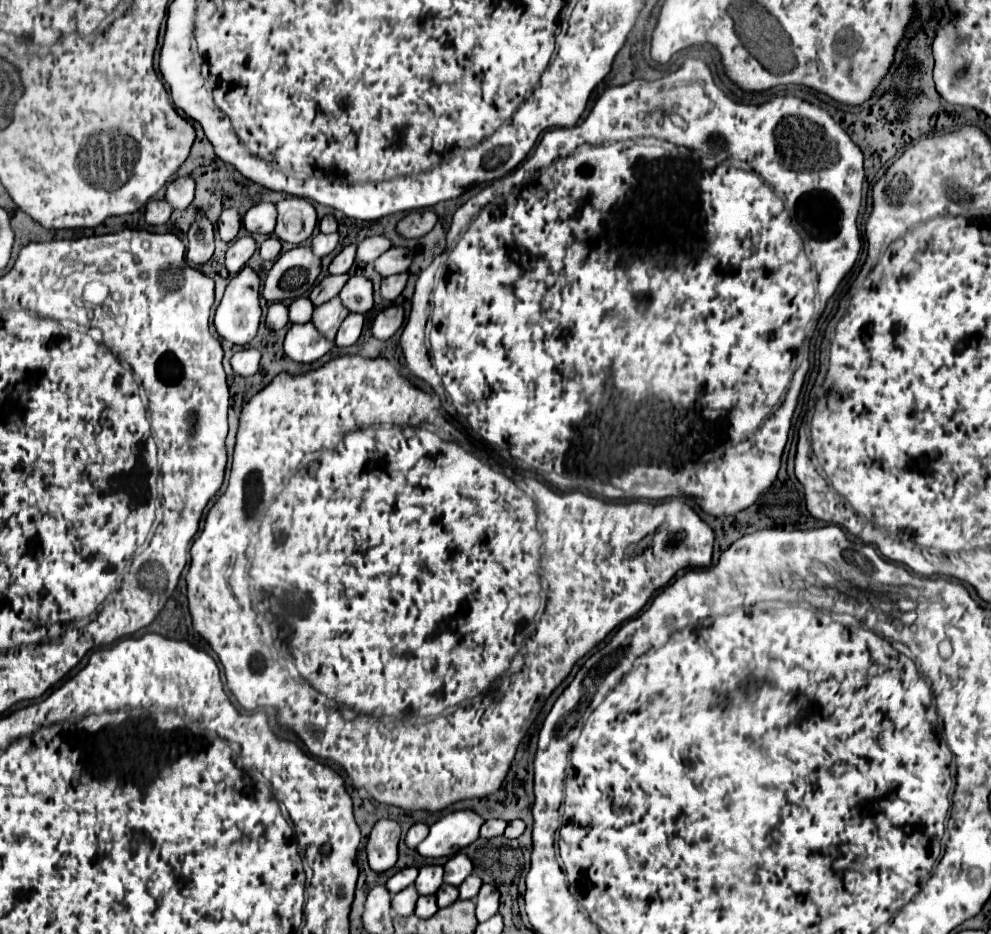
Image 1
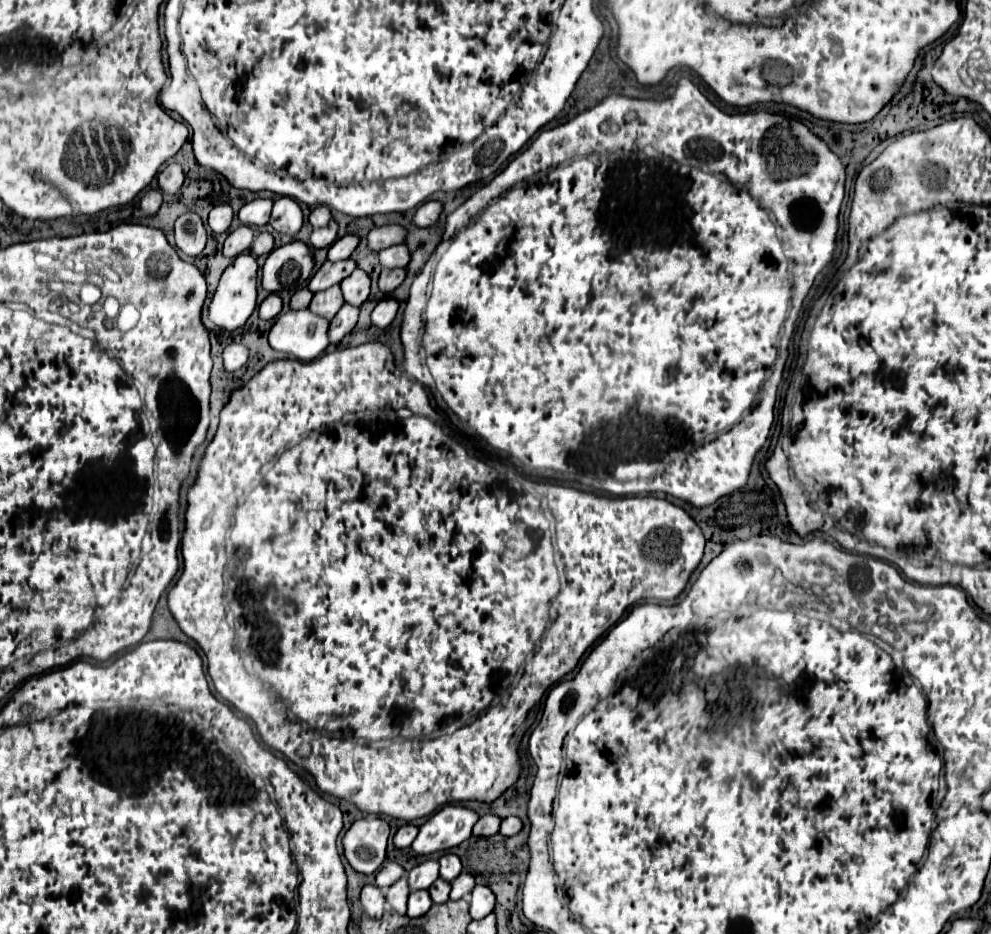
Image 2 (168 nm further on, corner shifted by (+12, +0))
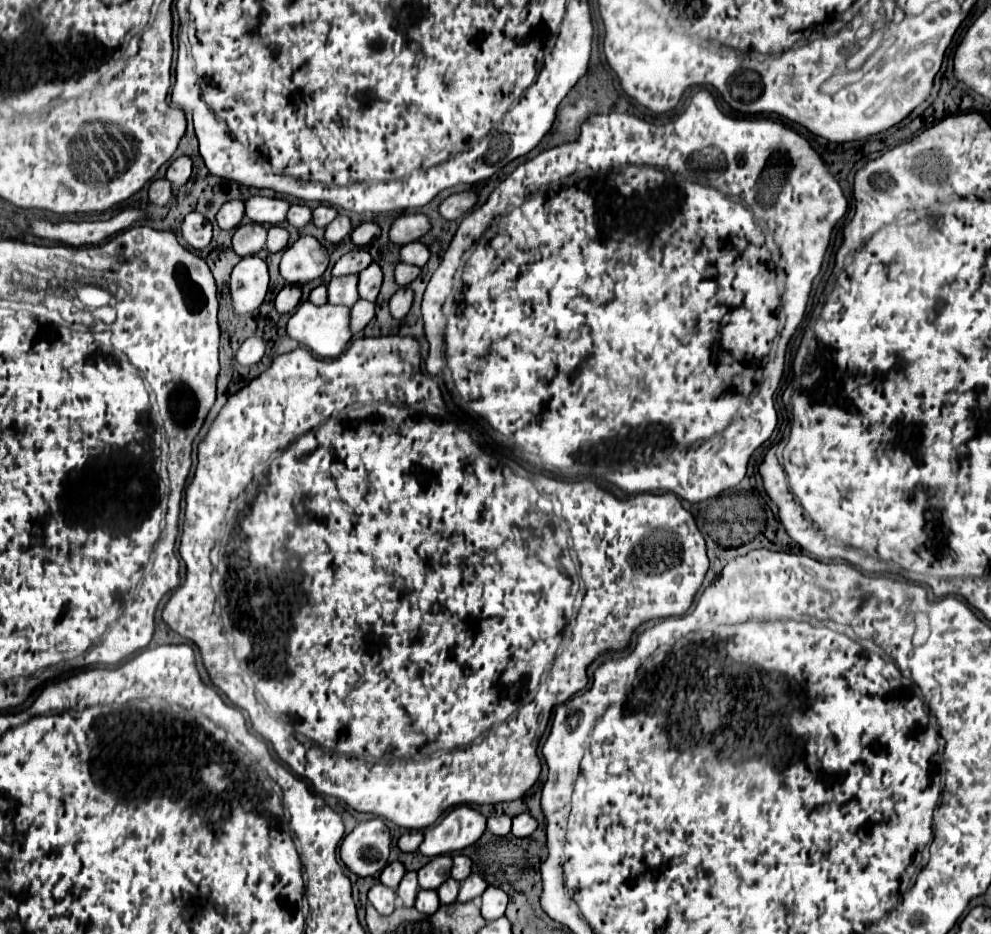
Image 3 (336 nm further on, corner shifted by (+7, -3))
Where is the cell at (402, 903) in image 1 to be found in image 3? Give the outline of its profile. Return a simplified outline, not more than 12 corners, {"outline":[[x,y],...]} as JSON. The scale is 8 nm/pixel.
{"outline":[[405,873],[397,897],[405,907],[413,907],[419,891],[417,873]]}

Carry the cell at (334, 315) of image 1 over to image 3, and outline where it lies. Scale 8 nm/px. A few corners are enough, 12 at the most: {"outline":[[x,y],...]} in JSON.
{"outline":[[357,275],[333,277],[327,303],[351,307],[359,299]]}

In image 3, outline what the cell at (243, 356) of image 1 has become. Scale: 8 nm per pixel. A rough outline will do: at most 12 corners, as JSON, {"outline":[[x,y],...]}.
{"outline":[[251,337],[235,353],[235,361],[251,367],[265,353],[263,341]]}

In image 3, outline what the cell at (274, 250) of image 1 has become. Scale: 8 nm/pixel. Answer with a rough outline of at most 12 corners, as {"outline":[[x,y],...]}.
{"outline":[[269,227],[265,249],[269,253],[283,251],[289,233],[283,227]]}

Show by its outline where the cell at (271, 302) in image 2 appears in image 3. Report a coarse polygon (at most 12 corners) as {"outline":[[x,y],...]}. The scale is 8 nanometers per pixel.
{"outline":[[285,285],[275,297],[279,313],[291,313],[299,303],[301,289]]}

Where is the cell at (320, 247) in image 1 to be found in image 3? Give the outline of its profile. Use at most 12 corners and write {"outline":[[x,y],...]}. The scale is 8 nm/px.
{"outline":[[345,213],[329,223],[325,239],[335,245],[351,231]]}

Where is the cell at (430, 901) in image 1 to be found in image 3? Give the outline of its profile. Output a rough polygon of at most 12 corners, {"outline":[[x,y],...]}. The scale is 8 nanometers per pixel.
{"outline":[[419,891],[415,909],[433,915],[439,909],[437,891]]}

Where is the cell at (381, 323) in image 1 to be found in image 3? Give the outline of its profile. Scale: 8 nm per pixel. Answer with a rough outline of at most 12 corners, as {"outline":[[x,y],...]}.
{"outline":[[401,287],[389,301],[391,317],[403,319],[411,309],[413,291]]}

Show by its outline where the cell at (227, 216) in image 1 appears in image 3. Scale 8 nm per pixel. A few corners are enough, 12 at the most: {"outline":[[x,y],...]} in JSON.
{"outline":[[227,201],[217,223],[223,231],[235,229],[243,219],[243,201]]}

